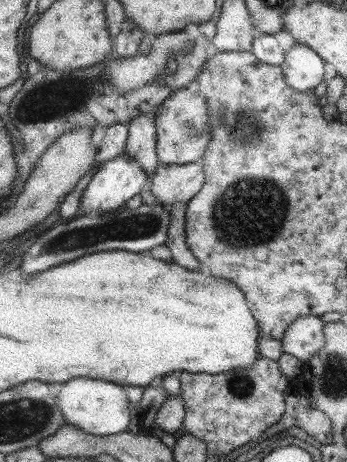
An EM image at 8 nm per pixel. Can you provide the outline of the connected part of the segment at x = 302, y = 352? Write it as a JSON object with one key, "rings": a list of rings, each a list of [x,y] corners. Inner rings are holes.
{"rings":[[[317,316],[297,318],[282,333],[280,339],[282,353],[304,362],[322,346],[323,324],[324,322]]]}

